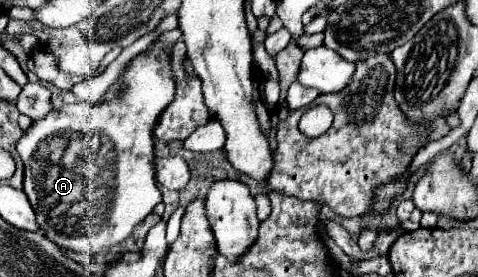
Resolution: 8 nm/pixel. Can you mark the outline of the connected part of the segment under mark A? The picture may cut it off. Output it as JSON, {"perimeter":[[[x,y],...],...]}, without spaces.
{"perimeter":[[[169,30],[163,32],[155,38],[155,42],[151,42],[151,46],[137,54],[121,72],[119,80],[121,80],[121,88],[117,92],[117,96],[113,100],[101,100],[97,104],[89,104],[89,102],[77,102],[77,104],[65,104],[61,110],[53,110],[49,112],[45,118],[37,120],[31,124],[31,128],[21,136],[21,140],[17,142],[17,152],[25,164],[25,178],[23,178],[23,190],[37,214],[37,222],[39,222],[39,230],[51,238],[51,242],[55,242],[59,248],[63,250],[73,250],[73,252],[85,252],[85,254],[97,254],[103,252],[107,248],[117,246],[119,242],[123,242],[127,236],[131,236],[131,232],[135,230],[137,224],[141,224],[145,220],[147,214],[151,214],[151,210],[161,202],[161,190],[155,184],[155,146],[153,146],[153,136],[155,136],[155,126],[159,122],[159,114],[163,114],[163,110],[167,108],[167,104],[171,104],[171,98],[175,98],[175,78],[171,74],[171,62],[167,62],[167,50],[159,50],[159,46],[171,46],[179,40],[181,32],[179,30]]]}

